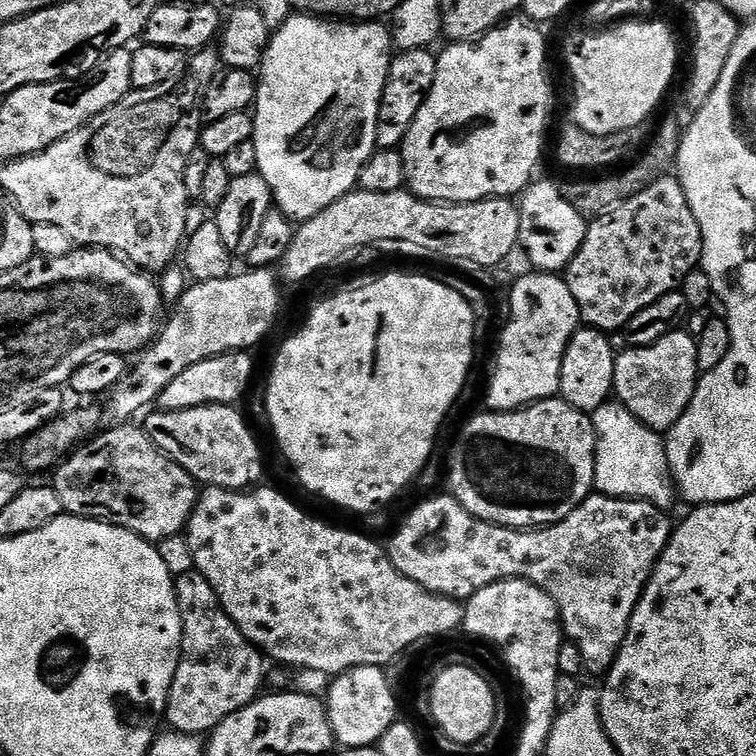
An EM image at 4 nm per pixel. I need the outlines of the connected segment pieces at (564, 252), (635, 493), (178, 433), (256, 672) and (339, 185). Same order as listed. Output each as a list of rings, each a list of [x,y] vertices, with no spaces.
[[[537,179],[524,189],[518,200],[520,210],[519,247],[524,248],[533,269],[553,274],[563,273],[568,263],[578,254],[582,242],[586,238],[589,221],[570,202],[566,202],[563,187],[558,183]]]
[[[609,402],[590,413],[596,431],[595,491],[601,496],[617,496],[619,500],[645,500],[665,510],[677,503],[678,493],[672,482],[672,471],[664,449],[665,437],[647,428],[627,406]]]
[[[207,404],[190,410],[152,410],[143,417],[142,427],[171,460],[178,462],[201,485],[248,490],[263,481],[260,479],[264,476],[264,456],[238,409],[230,404]]]
[[[195,570],[175,577],[178,610],[182,618],[180,661],[168,695],[166,724],[173,732],[203,737],[230,714],[253,704],[266,684],[266,657],[238,630],[226,614],[214,586]]]
[[[293,14],[288,17],[287,22],[279,25],[273,31],[272,39],[268,41],[268,49],[258,69],[254,108],[256,129],[251,140],[255,142],[258,150],[256,172],[266,182],[266,186],[270,186],[275,207],[282,209],[293,222],[303,222],[322,214],[322,210],[326,210],[326,206],[338,202],[338,198],[342,198],[359,185],[362,166],[366,166],[366,162],[372,157],[373,152],[377,151],[378,110],[382,102],[382,90],[386,86],[386,78],[390,74],[393,55],[392,30],[384,22],[345,22],[340,18]]]

